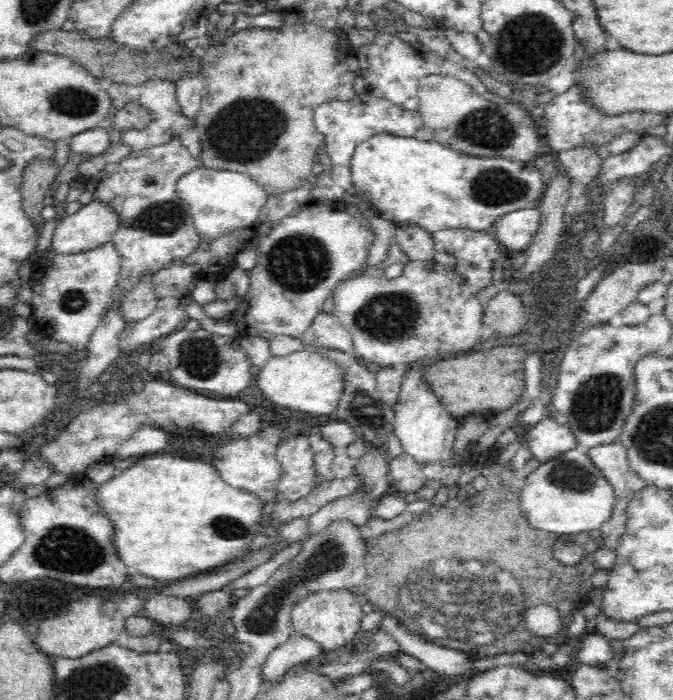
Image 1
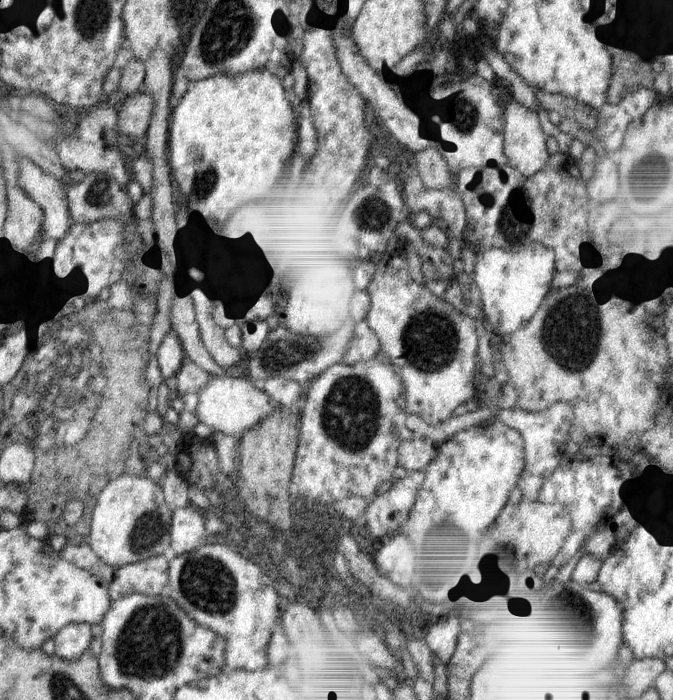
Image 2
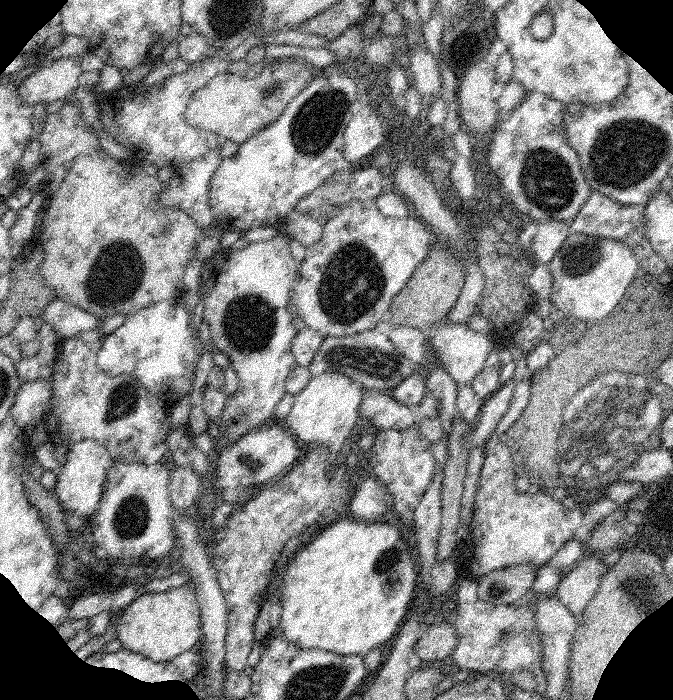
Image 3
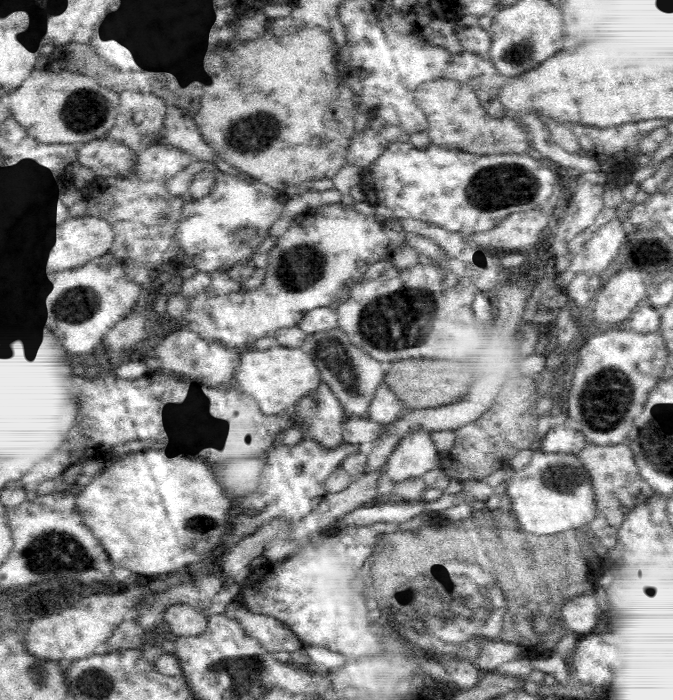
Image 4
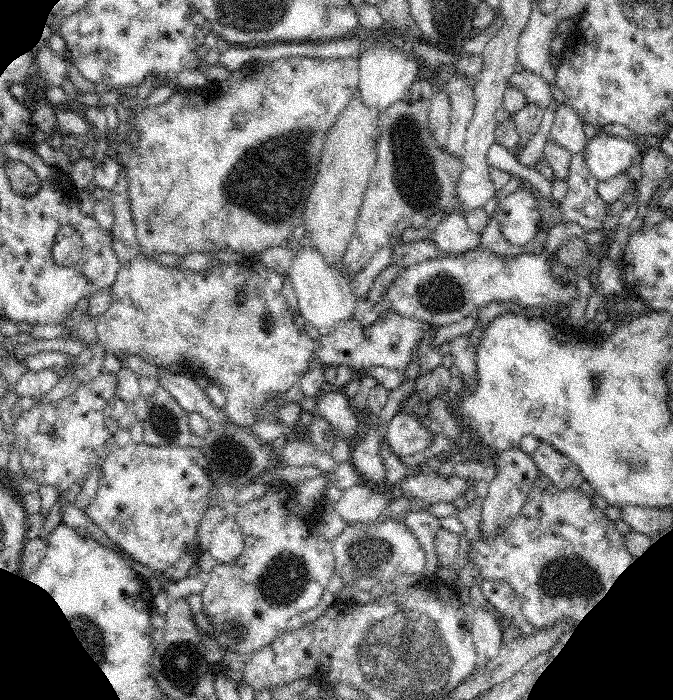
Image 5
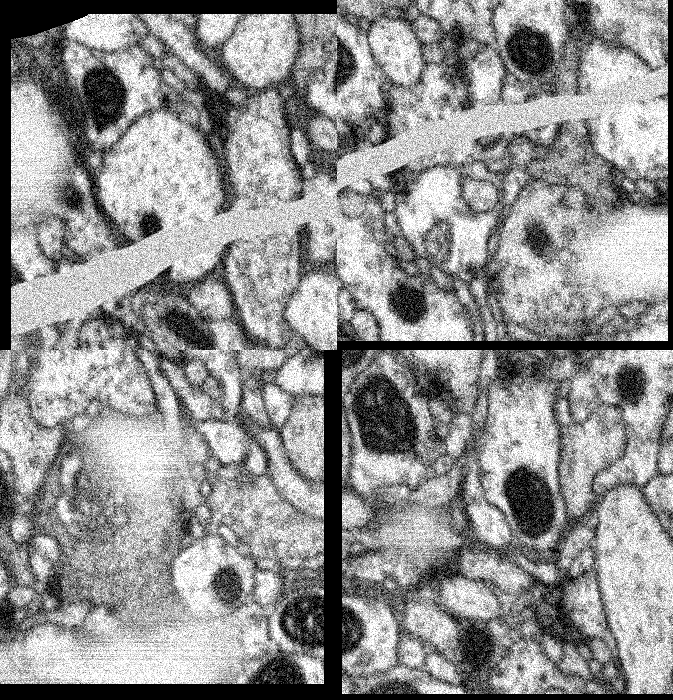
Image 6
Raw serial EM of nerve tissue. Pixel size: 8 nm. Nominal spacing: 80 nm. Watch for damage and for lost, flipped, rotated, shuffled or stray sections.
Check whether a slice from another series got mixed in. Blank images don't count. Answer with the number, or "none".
5

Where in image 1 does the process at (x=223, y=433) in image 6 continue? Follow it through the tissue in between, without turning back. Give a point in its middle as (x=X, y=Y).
(x=427, y=432)

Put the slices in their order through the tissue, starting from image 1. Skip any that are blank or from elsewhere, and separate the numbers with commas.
1, 2, 3, 4, 6

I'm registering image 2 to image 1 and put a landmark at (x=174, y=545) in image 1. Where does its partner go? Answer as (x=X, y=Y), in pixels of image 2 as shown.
(x=200, y=136)

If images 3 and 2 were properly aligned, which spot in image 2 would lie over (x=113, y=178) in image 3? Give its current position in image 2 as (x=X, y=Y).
(x=610, y=422)

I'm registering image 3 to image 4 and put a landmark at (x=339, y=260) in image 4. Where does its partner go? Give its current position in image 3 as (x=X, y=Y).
(x=270, y=290)

